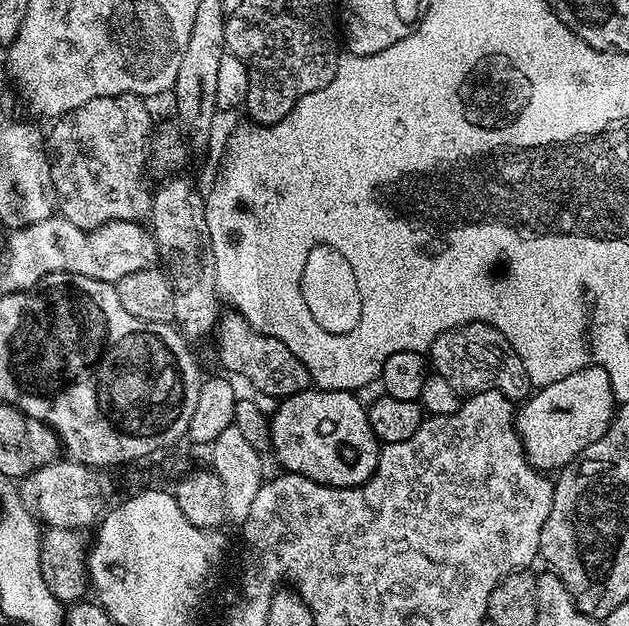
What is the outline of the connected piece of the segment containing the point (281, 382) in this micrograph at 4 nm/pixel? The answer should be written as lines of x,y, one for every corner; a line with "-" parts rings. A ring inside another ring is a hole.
228,311
219,318
214,332
216,339
216,357
220,365
229,374
241,373
256,393
265,393
277,399
298,395
313,388
308,362
298,359
286,343
274,339
268,333
259,333
244,322
242,314
-
232,372
232,373
231,373

